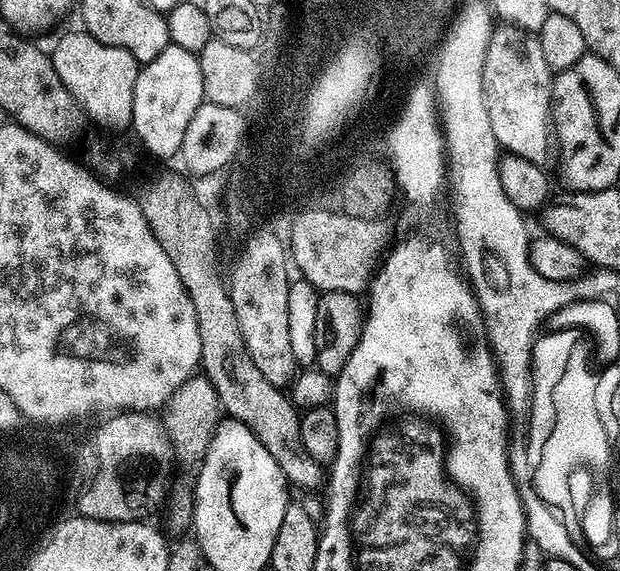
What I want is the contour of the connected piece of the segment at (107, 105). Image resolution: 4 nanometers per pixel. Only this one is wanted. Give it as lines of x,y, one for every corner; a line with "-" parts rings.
77,28
66,34
52,49
54,67
68,92
78,101
78,107
91,123
99,122
110,130
122,130
132,123
132,92
140,64
132,52
100,44
85,29

